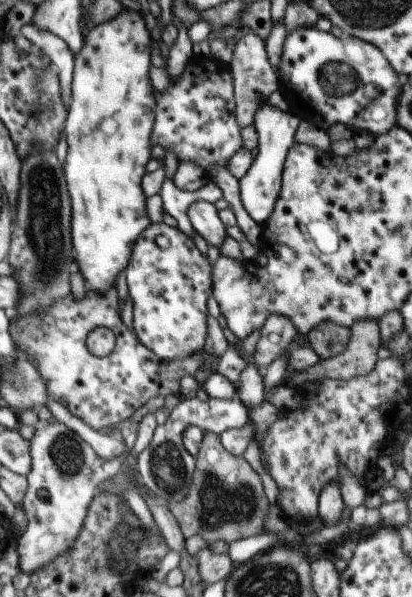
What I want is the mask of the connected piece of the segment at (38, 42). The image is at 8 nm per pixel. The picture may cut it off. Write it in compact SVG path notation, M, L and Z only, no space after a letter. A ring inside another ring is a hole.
M27 23L20 29L21 35L31 40L33 46L39 48L44 53L55 68L58 70L58 80L60 81L60 91L62 101L68 111L70 108L71 93L72 93L72 78L74 69L74 60L72 52L68 48L68 44L56 34L48 32L34 26L32 23Z

